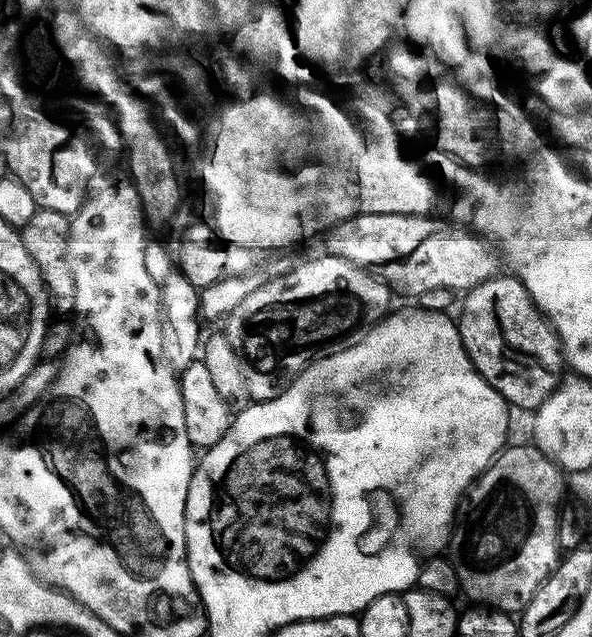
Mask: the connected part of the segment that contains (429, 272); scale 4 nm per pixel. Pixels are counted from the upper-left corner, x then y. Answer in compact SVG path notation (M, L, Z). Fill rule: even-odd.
M360 213L357 217L351 217L345 221L338 221L331 229L327 230L328 237L327 252L333 257L341 257L350 263L354 263L358 267L369 270L379 281L384 282L393 294L408 293L413 289L416 293L432 293L435 289L460 289L459 291L467 291L472 286L488 281L491 277L497 276L498 270L501 268L502 261L499 256L481 238L473 235L471 232L465 231L463 228L457 227L451 220L441 219L439 217L415 217L414 215L402 215L401 213Z

